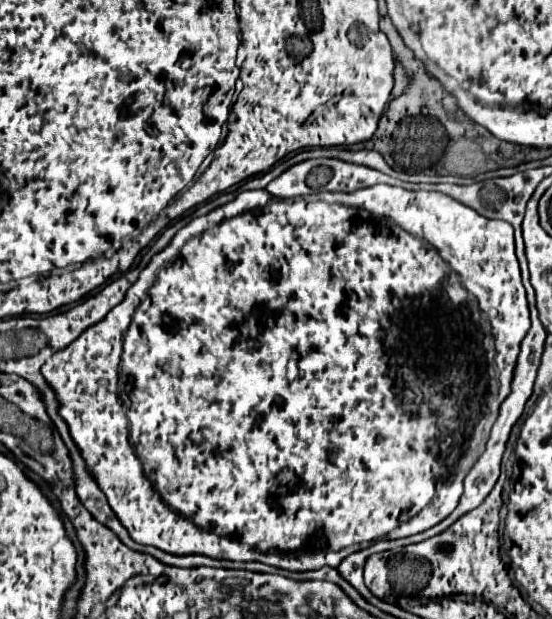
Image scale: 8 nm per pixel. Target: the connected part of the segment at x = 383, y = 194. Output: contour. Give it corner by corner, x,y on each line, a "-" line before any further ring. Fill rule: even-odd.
377,184
377,186
371,186
371,188
363,188
359,192
343,193
343,192
327,192
321,191
315,194
309,194
309,196
293,197
279,199
271,196
271,200
265,200
265,206
261,208
253,208
249,212
243,214
243,192
233,200
233,202
227,202
225,206
219,206
215,208
213,212
209,212
207,216
199,216
195,220
191,220
183,230
179,230
175,234
175,238
171,240
169,245
165,250
161,251
161,254
156,254
151,260
151,264
141,272
139,280
127,290
125,294
125,300
121,304
117,304
101,322
93,324
91,328
87,328
79,340
71,342
67,348
63,348
61,352
55,352
41,368
45,380
51,384
51,388
55,390
57,394
57,400
61,402
61,410
59,414
65,418
65,422
69,424
69,432
75,440
75,444
79,446
83,458
87,460
87,466
91,470
91,474
95,474
97,478
97,484
99,488
105,492
107,500
109,500
109,506
113,508
113,512
117,514
117,518
123,522
123,526
129,530
131,538
135,538
135,542
139,544
149,544
149,546
157,546
169,554
203,554
203,556
209,556
209,558
219,558
219,560
241,560
241,562
251,562
251,560
257,560
257,562
263,562
263,564
269,564
269,566
277,566
277,568
285,568
285,570
293,570
293,572
305,572
305,570
317,570
321,566
333,566
337,568
339,562
349,556
351,552
355,552
357,548
365,548
369,546
371,542
375,540
381,540
381,538
405,538
405,536
413,536
417,532
423,532
435,524
439,524
443,518
447,518
457,502
459,502
459,496
463,492
463,478
467,476
467,472
471,470
471,466
477,462
477,458
481,456
483,448
485,448
485,442
489,440
489,430
493,426
493,422
497,420
497,412
499,412
499,406
501,402
507,398
509,394
509,382
511,382
511,376
513,376
513,368
515,368
515,360
517,360
517,354
519,354
519,344
523,340
523,336
527,334
529,330
529,308
527,308
527,298
525,298
525,288
521,284
521,272
519,272
519,262
517,262
517,256
515,256
515,240
513,240
513,226
507,224
507,222
501,222
501,220
489,220
481,214
477,214
475,210
471,210
469,206
463,206
461,202
445,196
445,194
439,194
439,192
411,192
411,190
403,190
403,188
395,188
395,186
387,186
387,184
-
451,268
461,276
463,280
463,286
477,298
469,296
467,292
463,292
459,288
459,284
451,286
449,284
449,278
451,278
-
459,288
461,292
461,302
453,300
457,294
455,290
-
441,334
453,334
453,346
441,346

